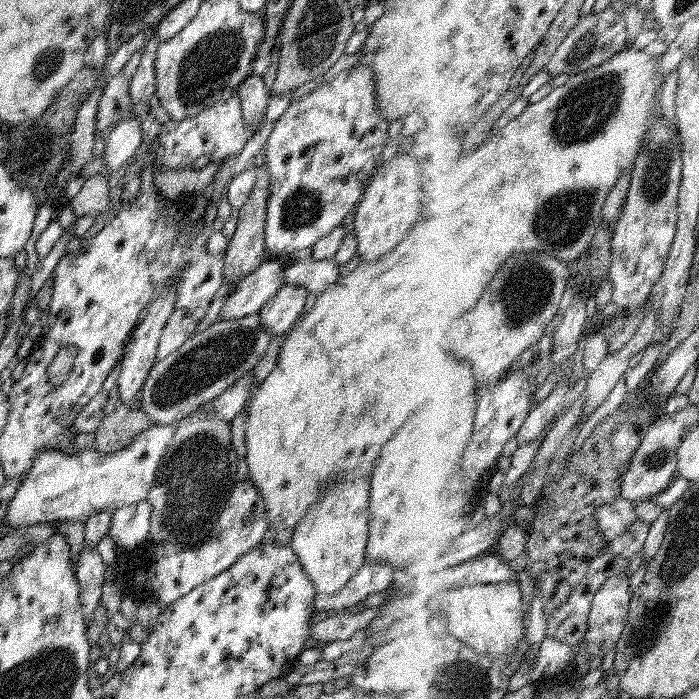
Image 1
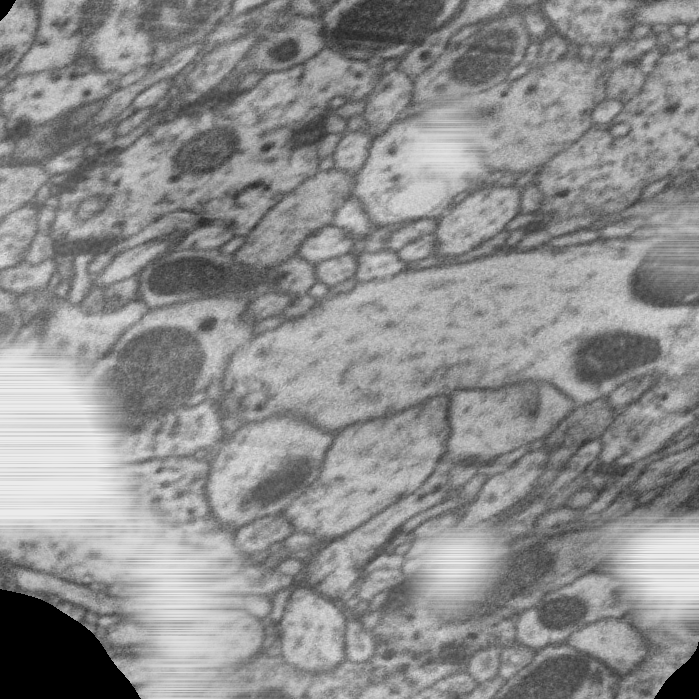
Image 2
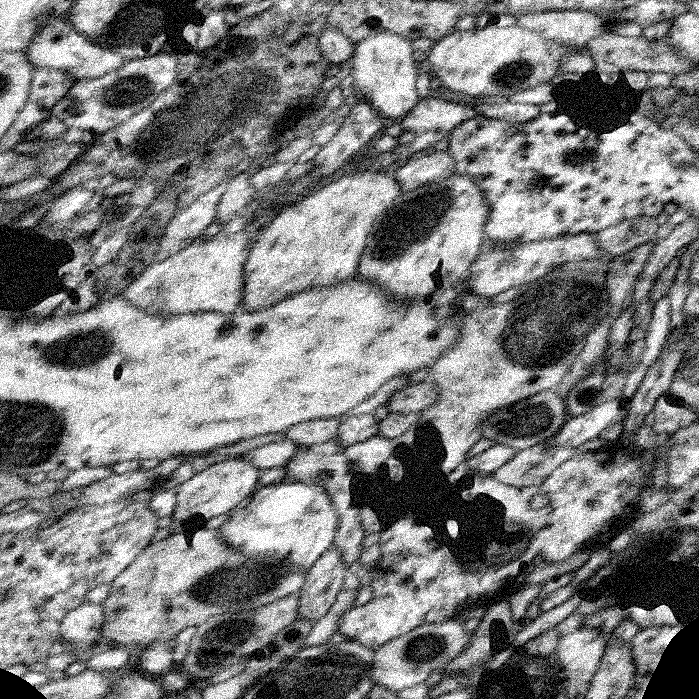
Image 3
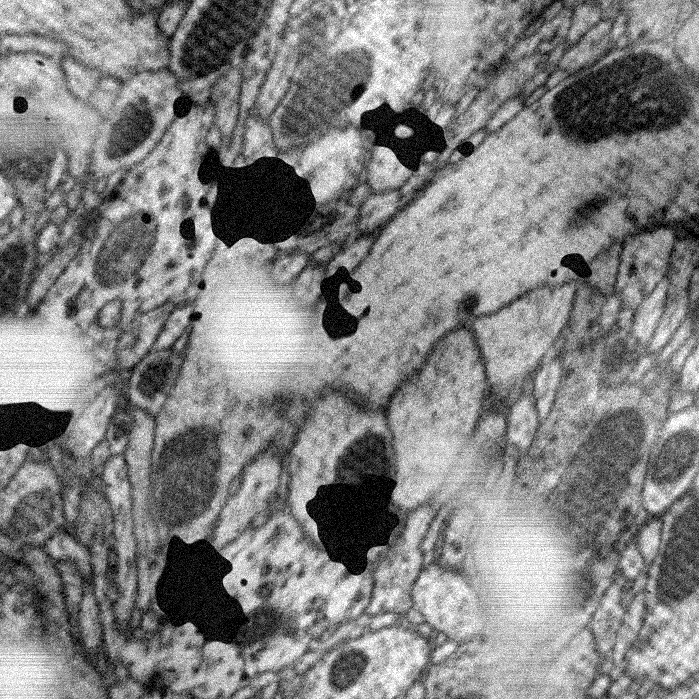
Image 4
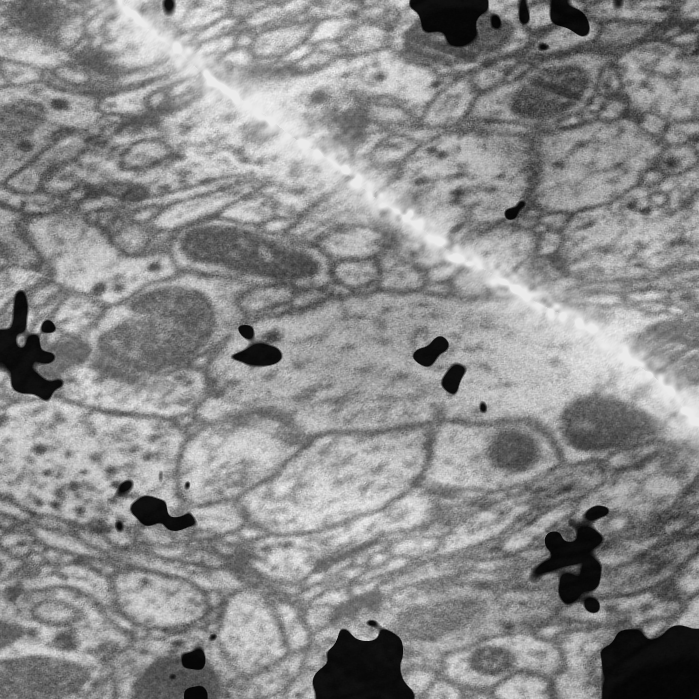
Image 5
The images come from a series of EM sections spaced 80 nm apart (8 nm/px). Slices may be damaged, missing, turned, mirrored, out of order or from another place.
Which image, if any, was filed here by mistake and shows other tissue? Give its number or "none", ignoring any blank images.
none

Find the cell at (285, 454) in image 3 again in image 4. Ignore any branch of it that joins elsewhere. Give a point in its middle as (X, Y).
(381, 207)

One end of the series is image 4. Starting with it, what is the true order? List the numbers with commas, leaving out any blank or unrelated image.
4, 3, 2, 5, 1

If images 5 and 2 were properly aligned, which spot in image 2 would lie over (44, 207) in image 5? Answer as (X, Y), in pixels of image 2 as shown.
(10, 284)

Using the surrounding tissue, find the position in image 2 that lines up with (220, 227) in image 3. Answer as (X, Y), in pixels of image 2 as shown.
(477, 474)

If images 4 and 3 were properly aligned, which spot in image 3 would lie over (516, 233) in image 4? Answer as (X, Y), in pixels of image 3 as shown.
(147, 367)

